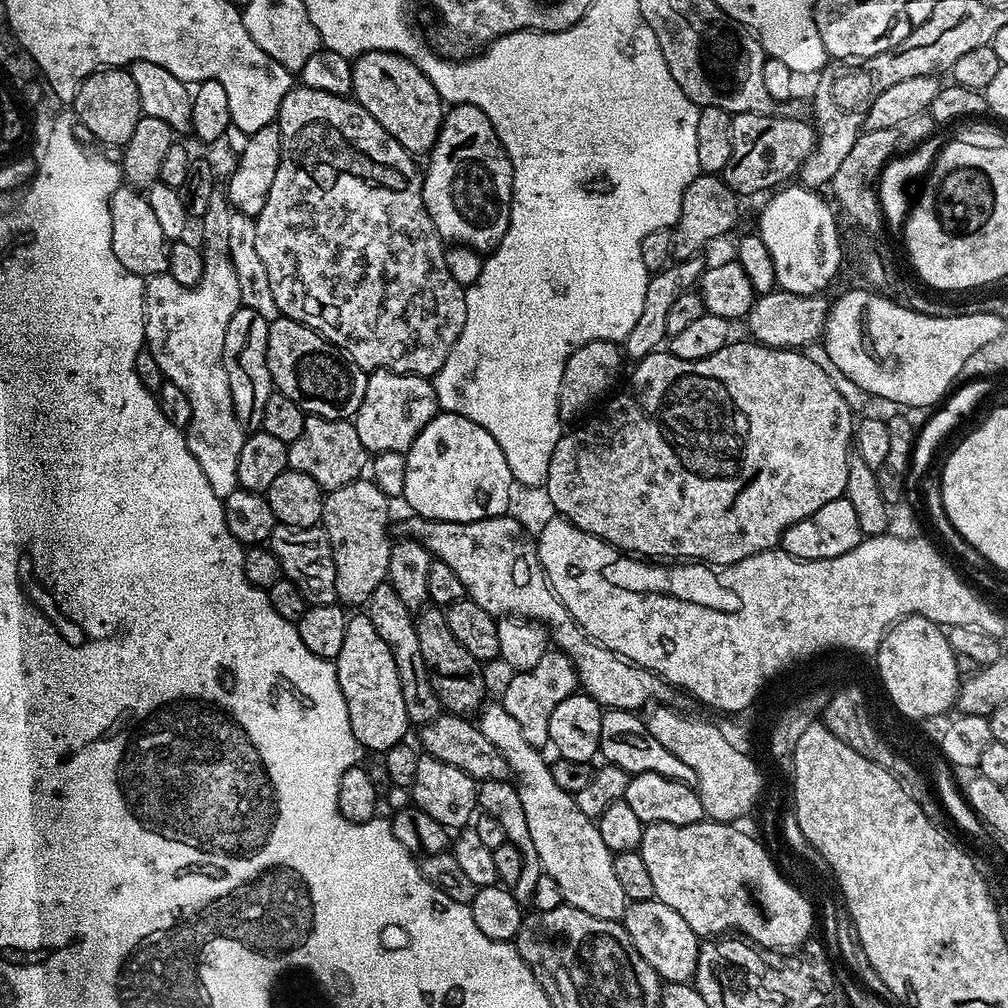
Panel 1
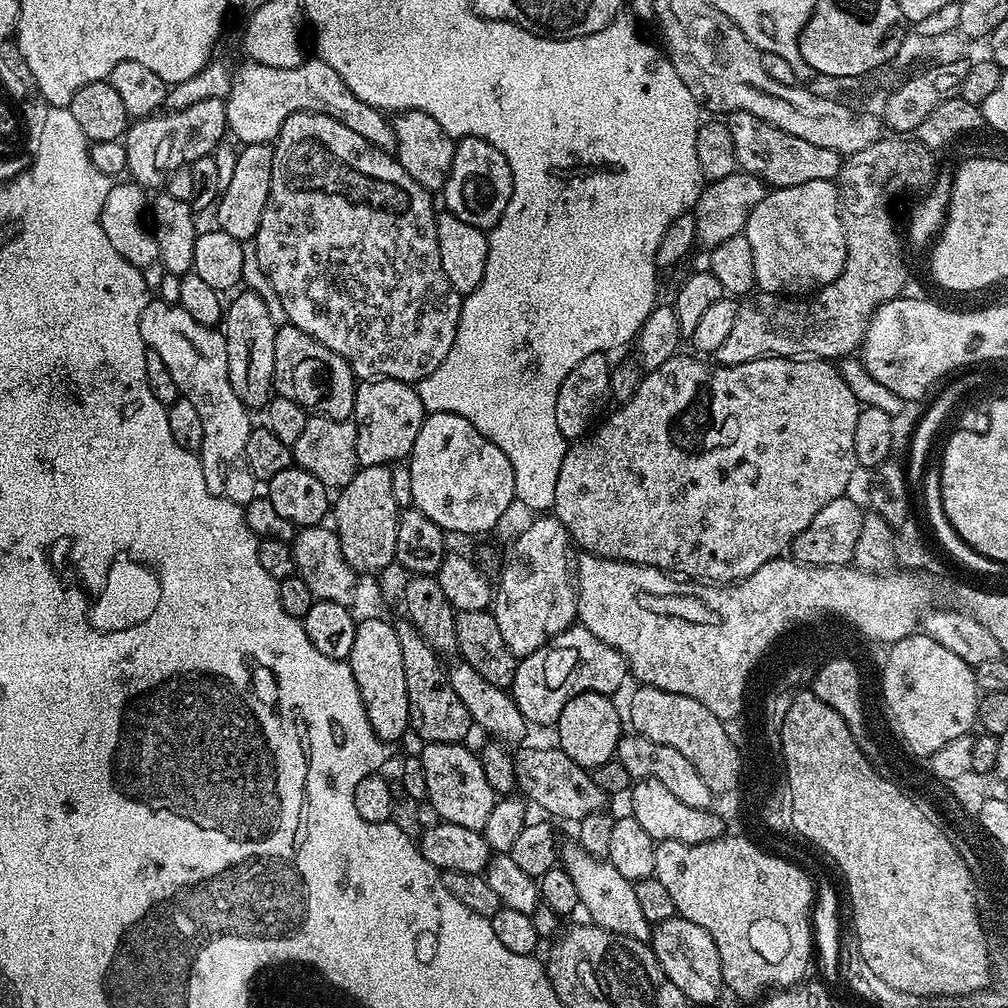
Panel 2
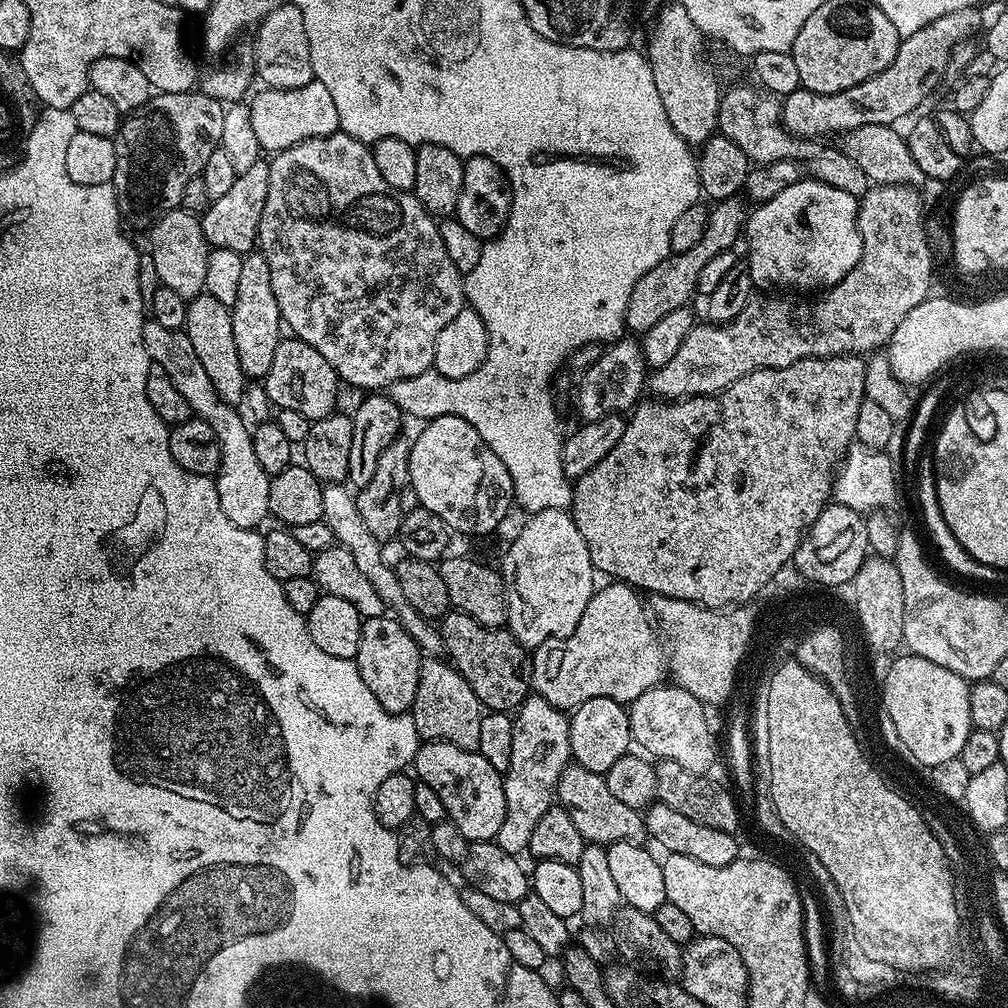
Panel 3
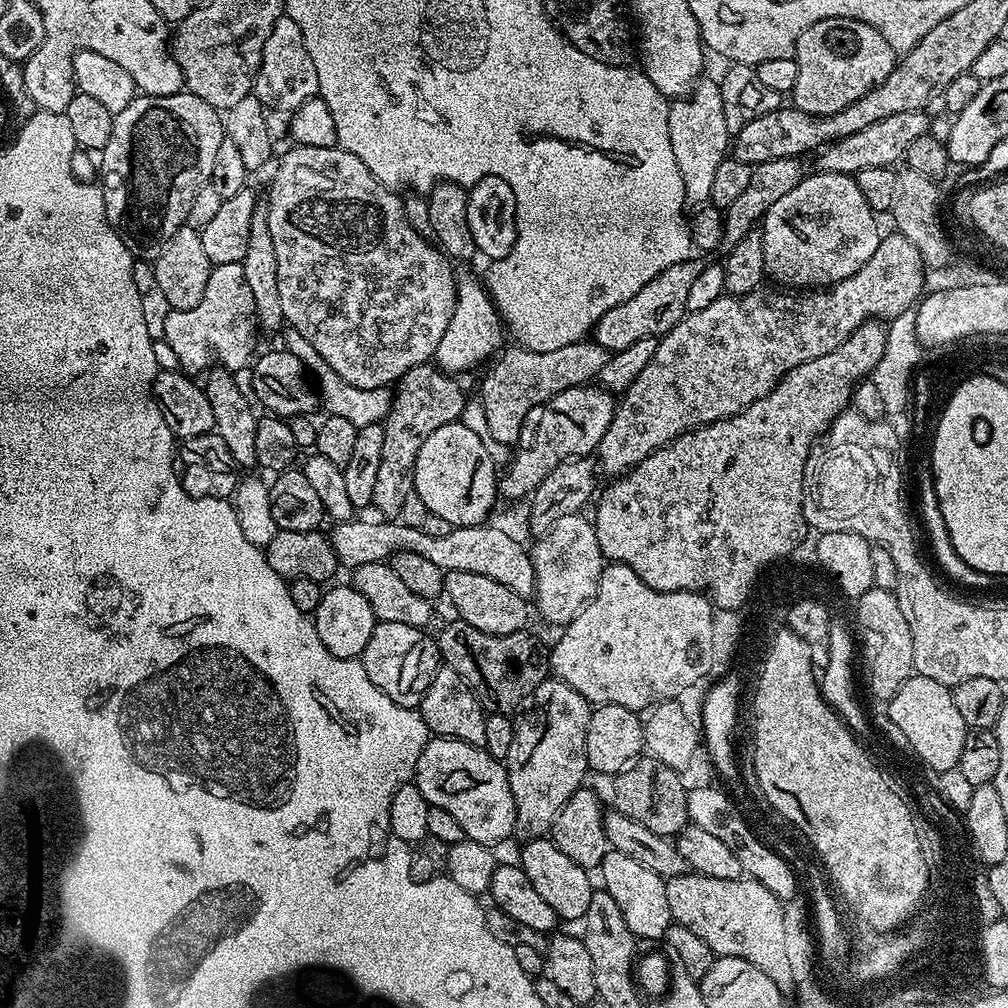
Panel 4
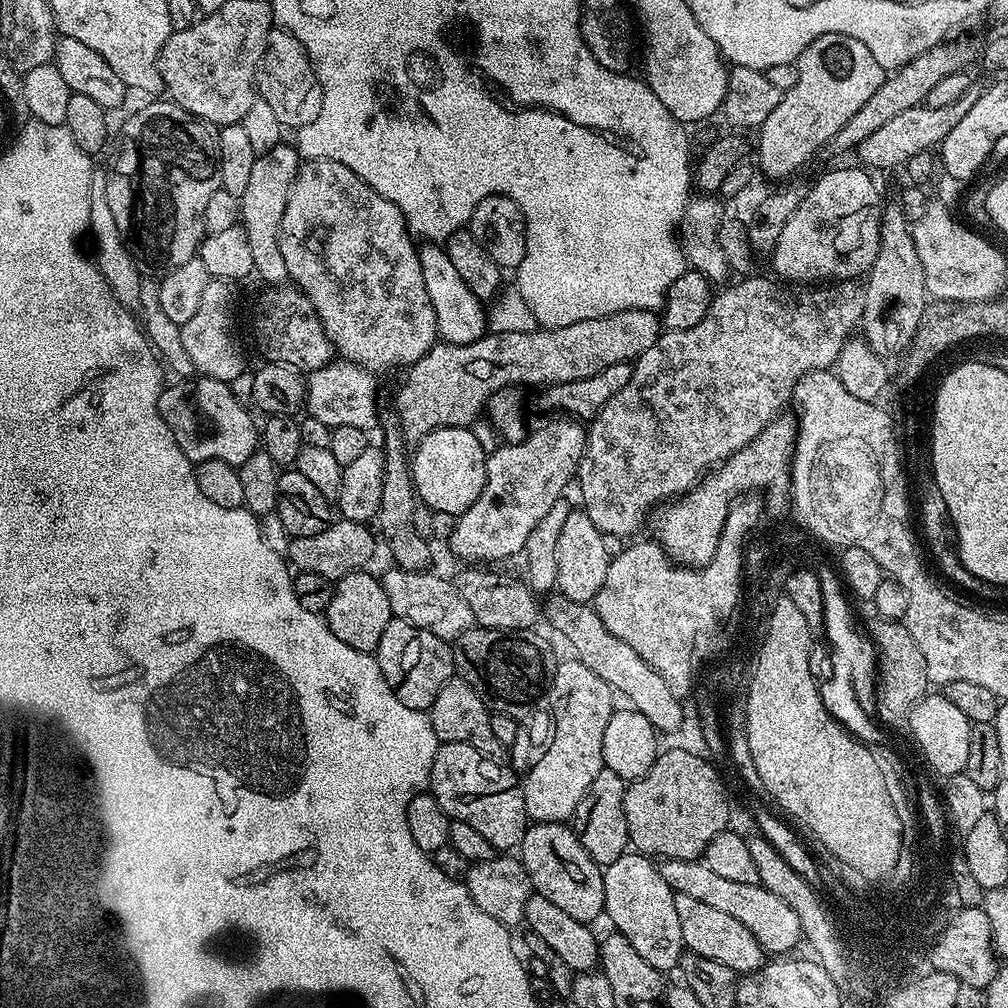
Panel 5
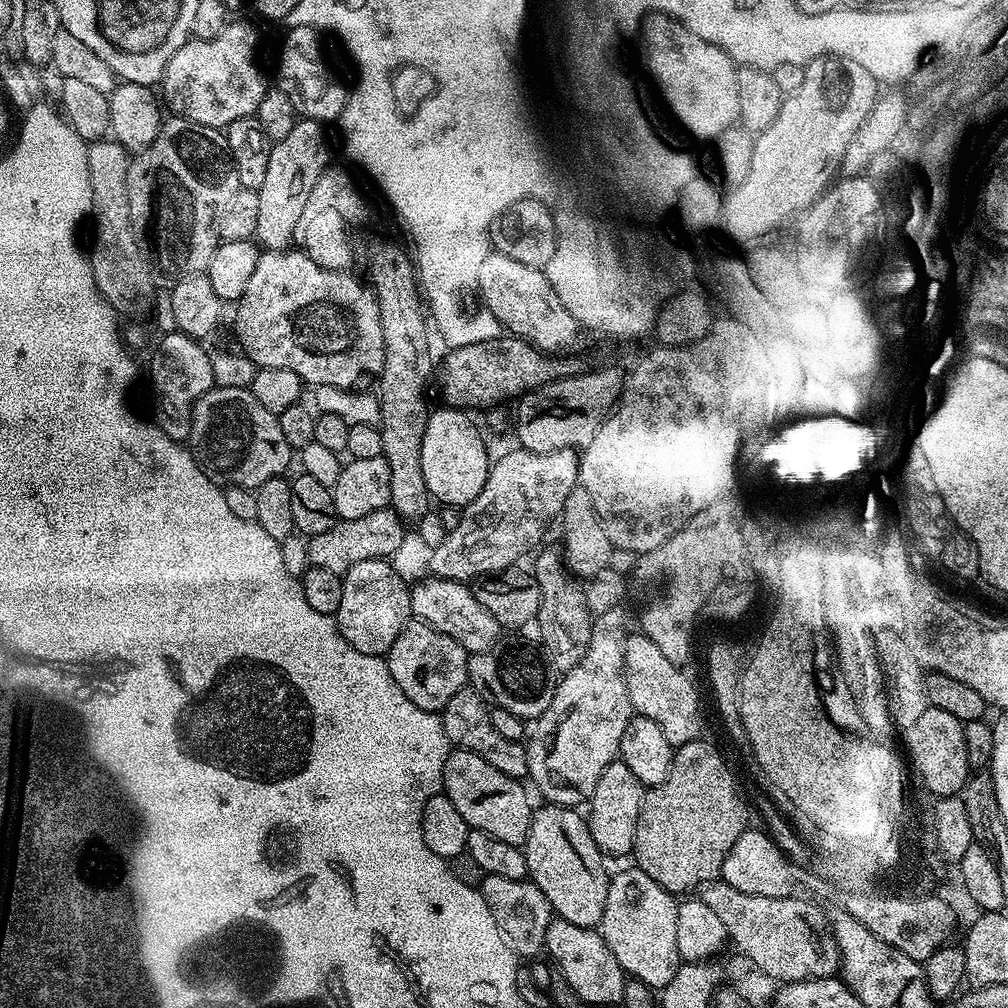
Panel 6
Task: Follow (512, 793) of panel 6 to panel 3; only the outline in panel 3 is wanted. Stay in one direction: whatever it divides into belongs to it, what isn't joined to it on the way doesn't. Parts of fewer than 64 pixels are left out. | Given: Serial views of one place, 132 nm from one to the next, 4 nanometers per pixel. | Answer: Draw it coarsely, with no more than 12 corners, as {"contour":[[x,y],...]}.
{"contour":[[421,743],[414,761],[469,842],[495,841],[504,777],[478,751]]}

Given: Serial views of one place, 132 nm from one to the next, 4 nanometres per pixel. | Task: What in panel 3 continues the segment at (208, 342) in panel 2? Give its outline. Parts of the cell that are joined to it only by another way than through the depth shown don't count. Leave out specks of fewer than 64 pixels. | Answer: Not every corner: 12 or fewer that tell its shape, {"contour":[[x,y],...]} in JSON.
{"contour":[[144,322],[149,361],[214,426],[222,514],[259,529],[270,477],[252,428],[214,390],[190,338]]}

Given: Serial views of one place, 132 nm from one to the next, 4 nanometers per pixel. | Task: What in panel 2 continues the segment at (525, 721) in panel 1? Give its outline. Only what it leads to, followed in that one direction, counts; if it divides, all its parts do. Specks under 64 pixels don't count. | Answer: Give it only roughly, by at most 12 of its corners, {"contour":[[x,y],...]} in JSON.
{"contour":[[573,626],[517,663],[510,691],[552,726],[583,692],[629,679],[621,652]]}

